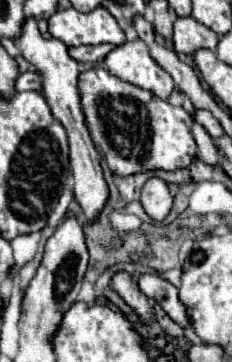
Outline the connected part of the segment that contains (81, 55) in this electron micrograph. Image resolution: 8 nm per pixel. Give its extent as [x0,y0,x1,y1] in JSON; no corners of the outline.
[69,44,115,62]

